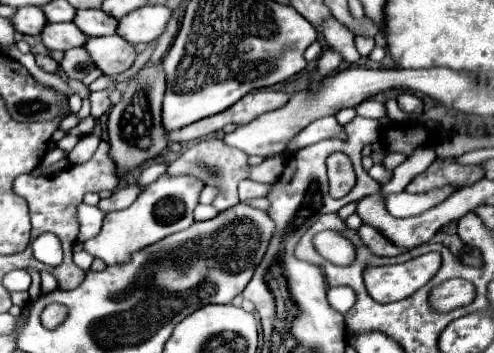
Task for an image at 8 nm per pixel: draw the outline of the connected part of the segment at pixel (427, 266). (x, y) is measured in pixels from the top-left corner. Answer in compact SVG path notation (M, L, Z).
M426 253L402 265L386 265L386 267L368 267L364 273L366 287L376 287L376 291L368 291L374 295L378 303L394 303L400 299L408 299L420 287L424 287L440 269L442 255Z

